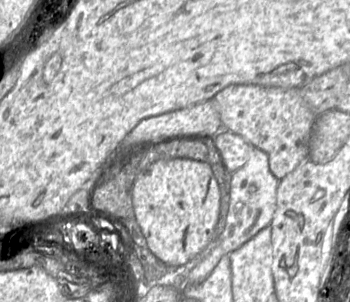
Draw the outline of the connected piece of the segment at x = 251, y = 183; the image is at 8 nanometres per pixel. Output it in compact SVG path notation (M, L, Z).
M250 147L247 163L230 174L229 207L223 232L218 237L218 244L205 259L184 275L183 285L203 282L224 255L230 255L261 229L270 225L276 210L278 184L279 180L270 171L267 154L256 147Z

